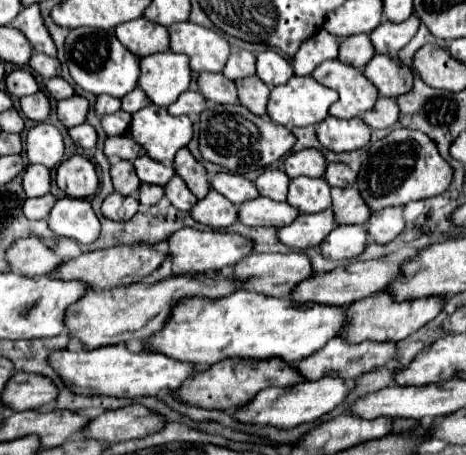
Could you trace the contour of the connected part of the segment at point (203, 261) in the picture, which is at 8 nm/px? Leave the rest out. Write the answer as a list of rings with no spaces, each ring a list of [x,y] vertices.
[[[181,229],[169,237],[169,259],[173,261],[173,273],[205,273],[219,271],[227,265],[239,263],[243,257],[251,253],[251,239],[241,237],[239,233],[229,231],[197,231],[197,229]]]

